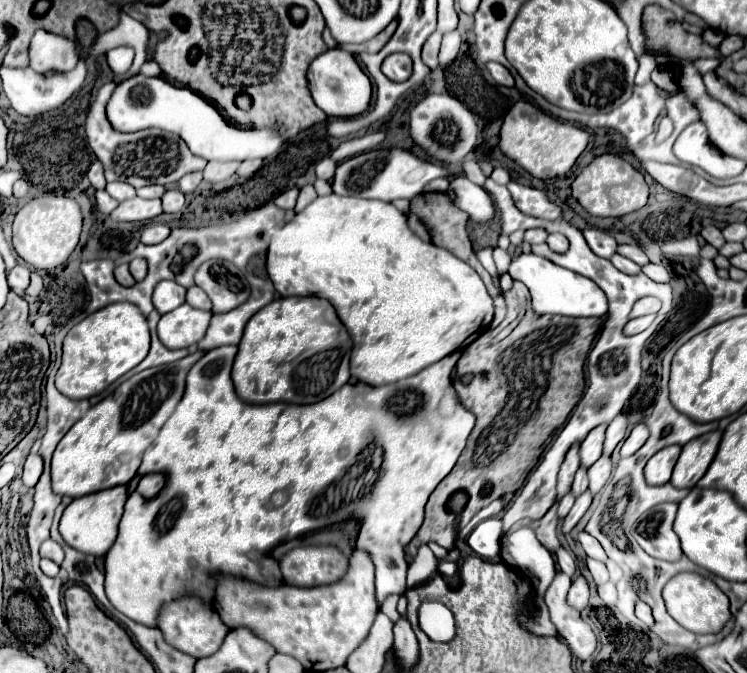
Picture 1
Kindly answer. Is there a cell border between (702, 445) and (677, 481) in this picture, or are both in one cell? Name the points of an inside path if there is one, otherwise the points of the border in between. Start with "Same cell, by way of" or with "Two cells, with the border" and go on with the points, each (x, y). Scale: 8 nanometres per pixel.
Same cell, by way of (692, 449), (682, 473)

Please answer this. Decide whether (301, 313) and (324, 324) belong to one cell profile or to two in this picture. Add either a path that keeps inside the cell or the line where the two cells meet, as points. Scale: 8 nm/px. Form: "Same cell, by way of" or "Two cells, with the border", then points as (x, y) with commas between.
Same cell, by way of (310, 324)

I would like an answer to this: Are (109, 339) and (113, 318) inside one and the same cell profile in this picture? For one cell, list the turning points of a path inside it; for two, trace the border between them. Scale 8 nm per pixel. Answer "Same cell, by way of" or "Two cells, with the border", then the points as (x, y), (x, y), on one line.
Same cell, by way of (120, 332)

